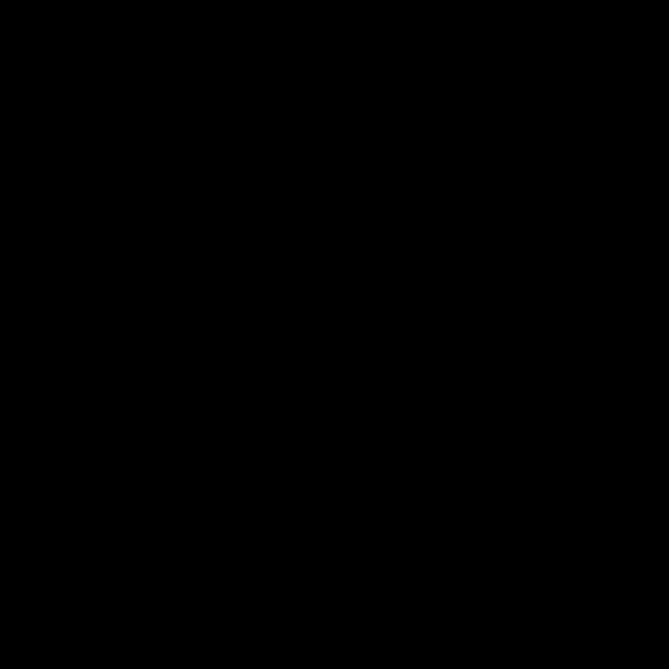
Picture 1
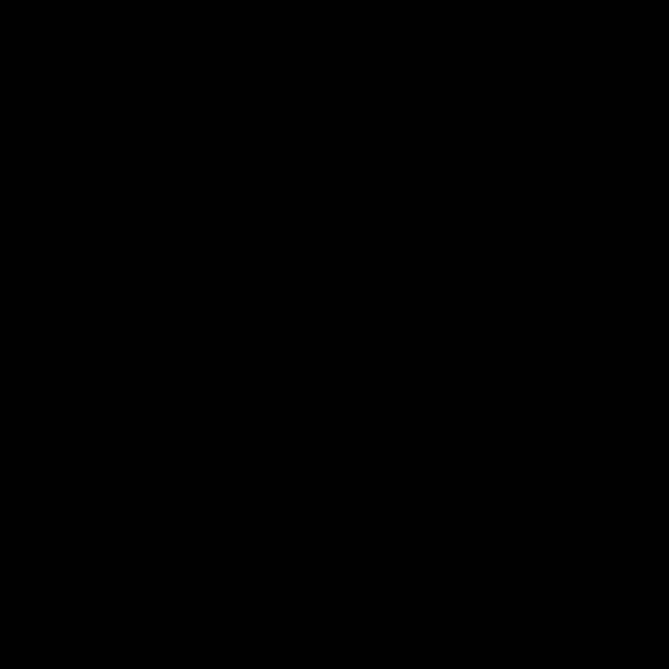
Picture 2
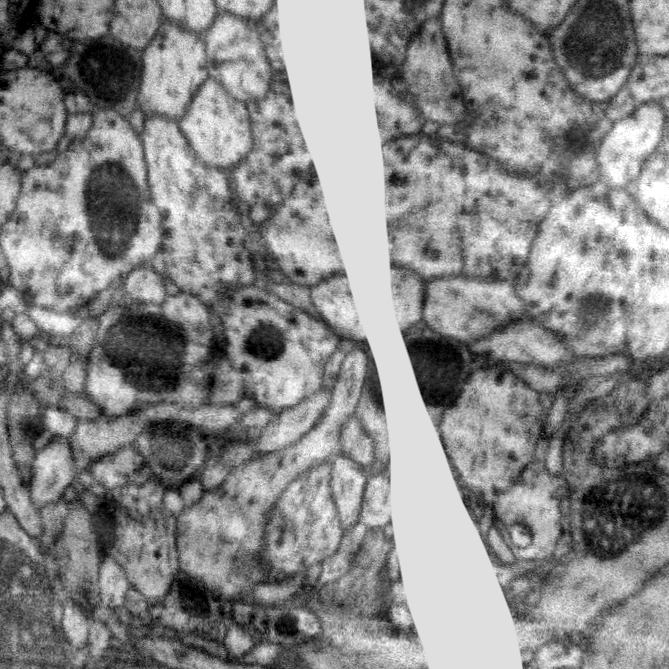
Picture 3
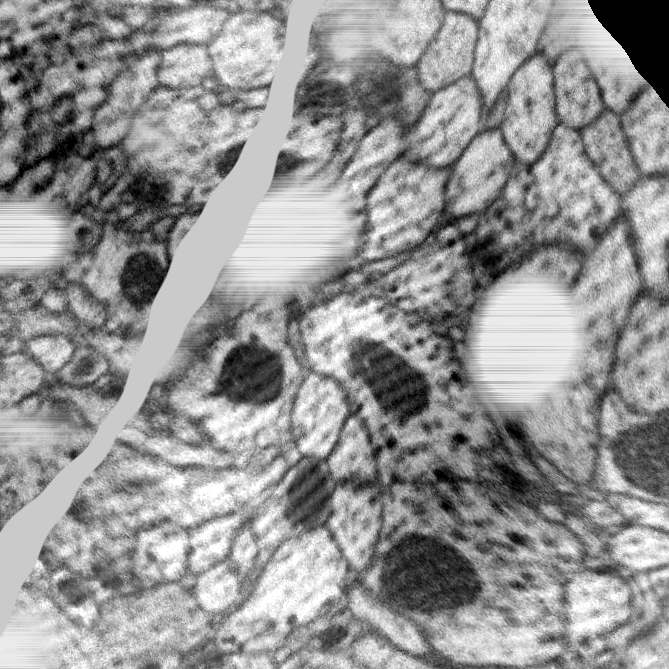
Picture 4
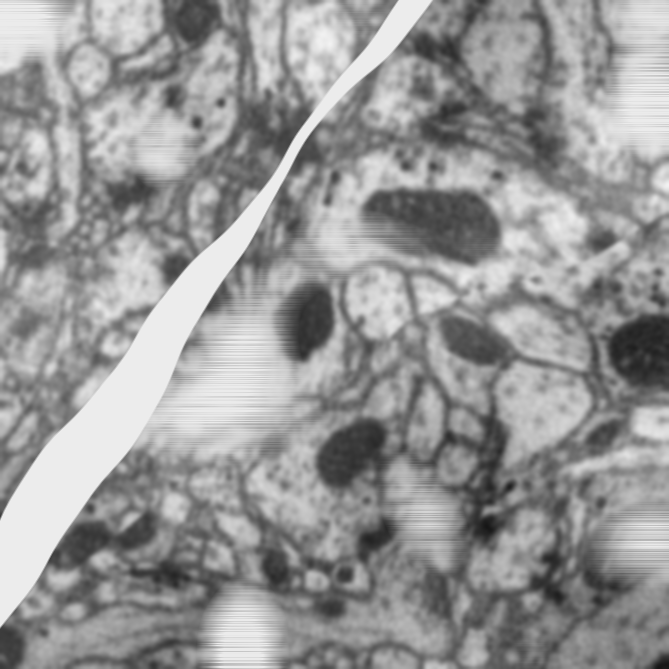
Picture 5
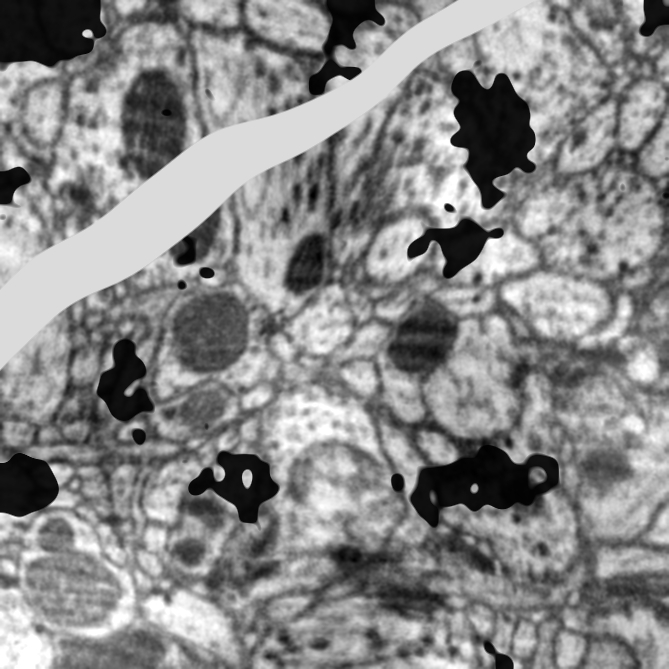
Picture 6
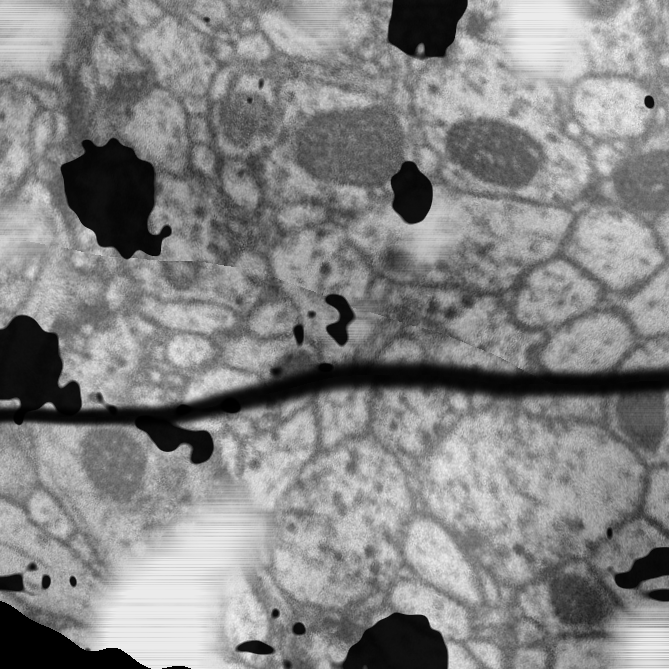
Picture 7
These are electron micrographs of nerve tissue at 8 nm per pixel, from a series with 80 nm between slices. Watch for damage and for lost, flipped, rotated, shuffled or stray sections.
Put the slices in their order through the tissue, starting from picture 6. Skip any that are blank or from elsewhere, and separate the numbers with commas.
6, 7, 3, 4, 5

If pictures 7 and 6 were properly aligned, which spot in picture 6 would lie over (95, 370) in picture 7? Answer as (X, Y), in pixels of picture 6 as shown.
(503, 523)

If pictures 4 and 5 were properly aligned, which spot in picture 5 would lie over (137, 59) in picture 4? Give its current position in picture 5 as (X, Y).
(55, 107)

